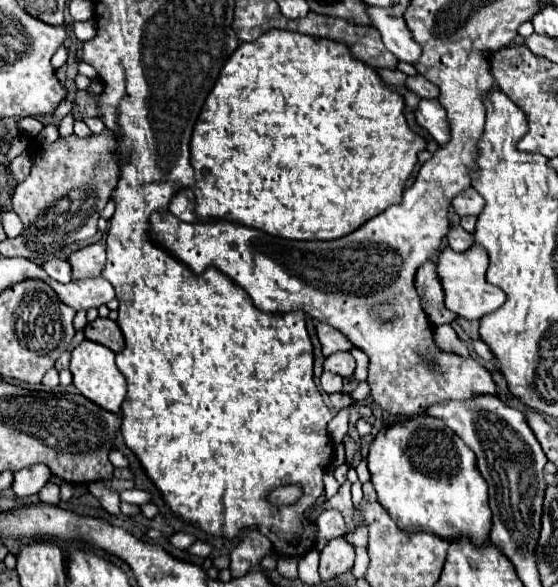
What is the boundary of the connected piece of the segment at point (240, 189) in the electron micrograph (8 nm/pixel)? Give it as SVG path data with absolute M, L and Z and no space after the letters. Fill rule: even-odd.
M268 30L254 42L242 42L240 48L228 58L228 64L220 70L216 86L208 94L200 118L196 122L192 144L190 144L190 164L196 172L196 214L202 218L224 218L230 222L240 222L244 226L260 228L272 236L290 238L290 240L336 240L342 238L356 228L360 228L370 218L384 212L388 206L398 204L402 200L402 192L406 180L410 178L416 162L418 152L426 150L426 140L418 136L404 116L404 96L384 84L378 76L376 68L368 66L366 62L354 58L350 48L342 42L334 42L328 38L306 36L298 32L284 32L284 30Z

